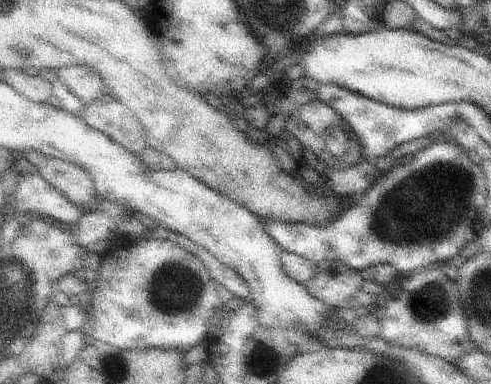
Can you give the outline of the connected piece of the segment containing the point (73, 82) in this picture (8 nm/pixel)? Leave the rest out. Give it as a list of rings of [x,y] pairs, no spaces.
[[[64,67],[58,71],[58,79],[64,81],[64,85],[80,99],[82,105],[106,97],[106,87],[90,67]]]

